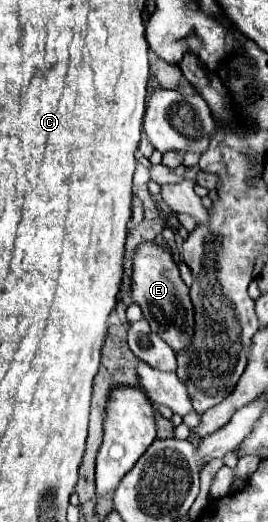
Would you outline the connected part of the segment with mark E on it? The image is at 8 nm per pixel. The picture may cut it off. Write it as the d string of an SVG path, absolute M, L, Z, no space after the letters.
M142 242L132 258L132 292L130 298L138 304L148 320L150 328L176 352L190 344L194 334L194 310L188 294L188 286L182 282L172 252L156 242Z

